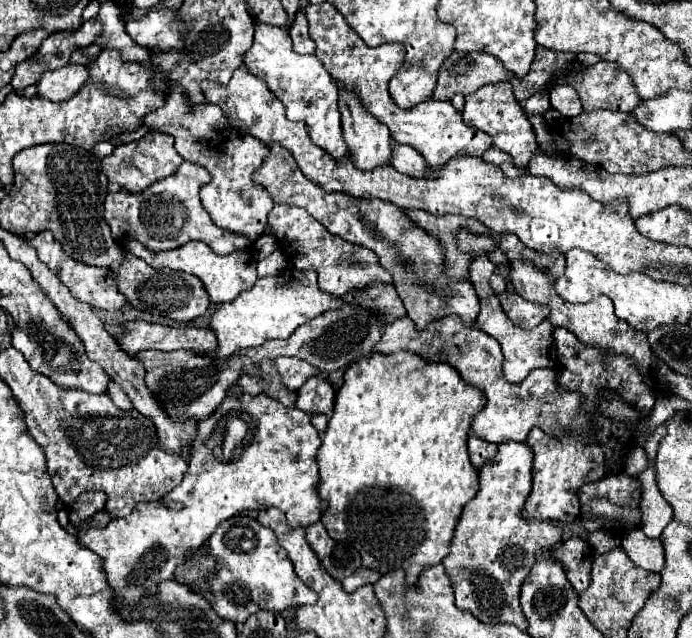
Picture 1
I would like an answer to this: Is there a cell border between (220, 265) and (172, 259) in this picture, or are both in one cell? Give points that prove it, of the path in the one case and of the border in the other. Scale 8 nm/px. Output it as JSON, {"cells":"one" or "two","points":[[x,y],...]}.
{"cells":"one","points":[[218,266],[185,264]]}

